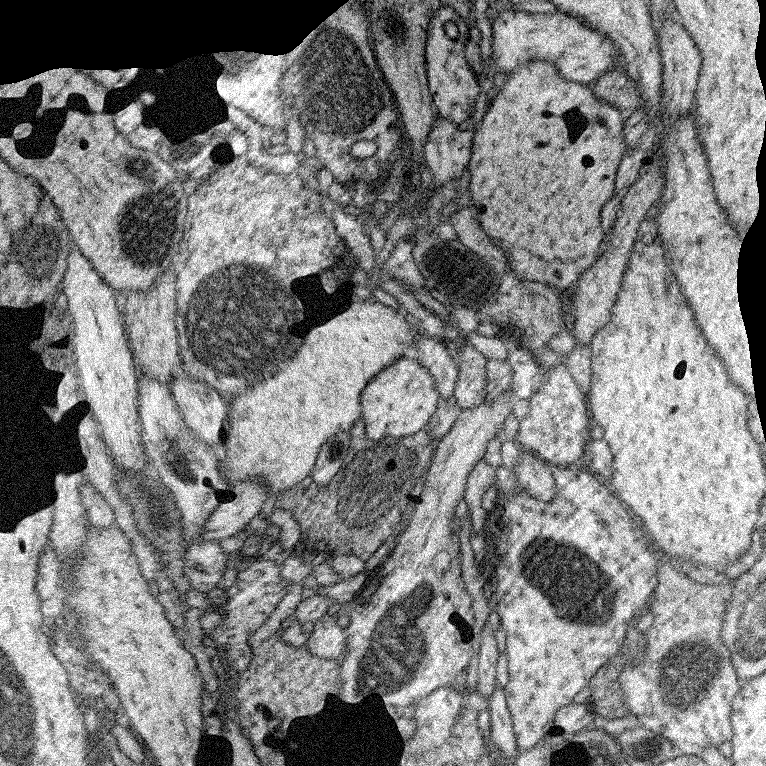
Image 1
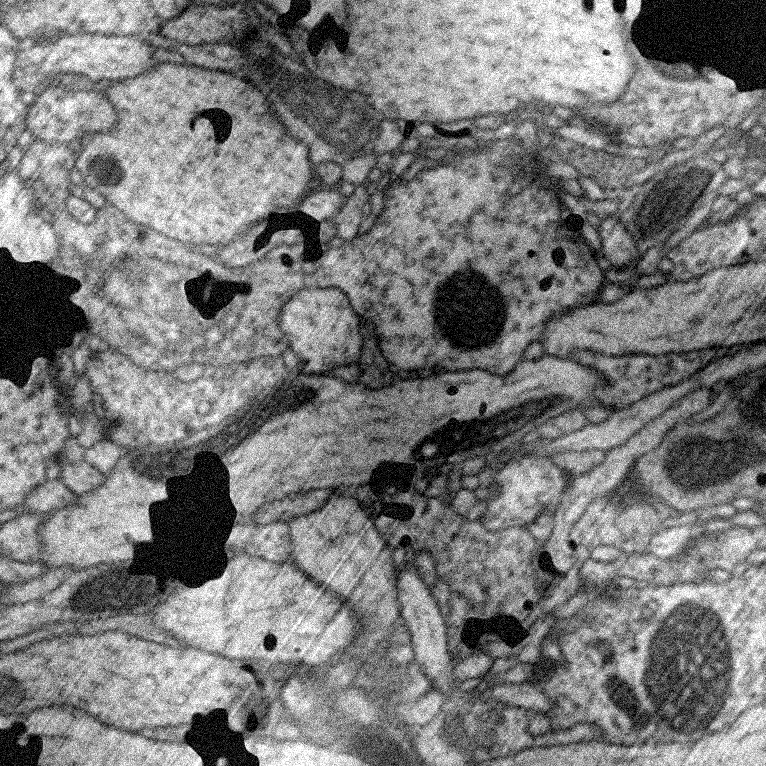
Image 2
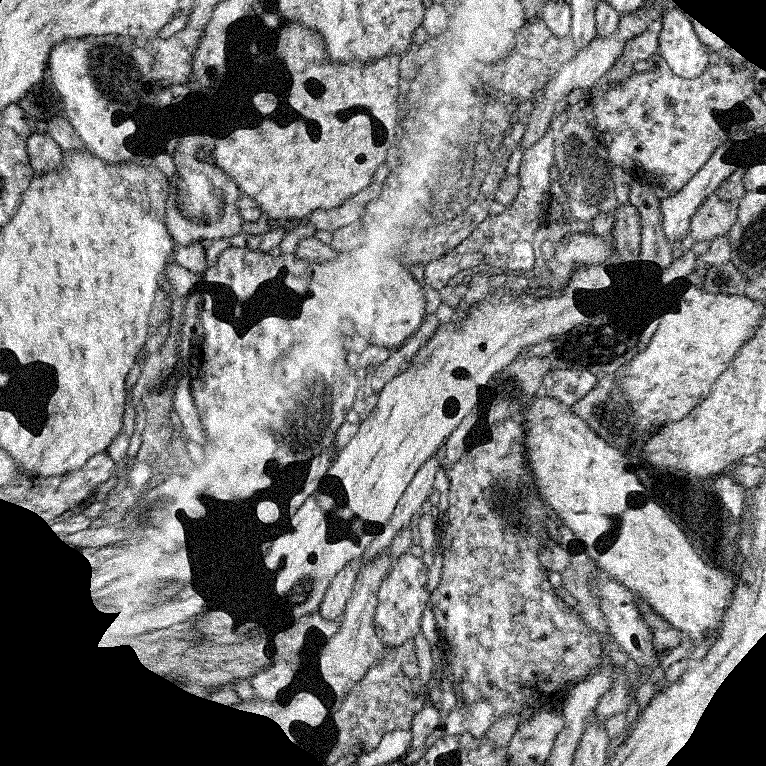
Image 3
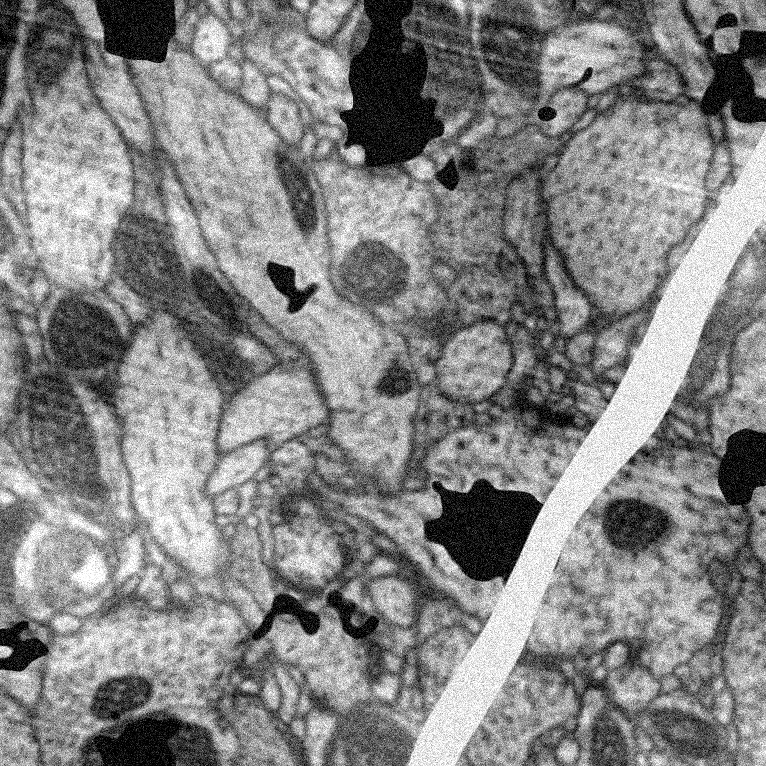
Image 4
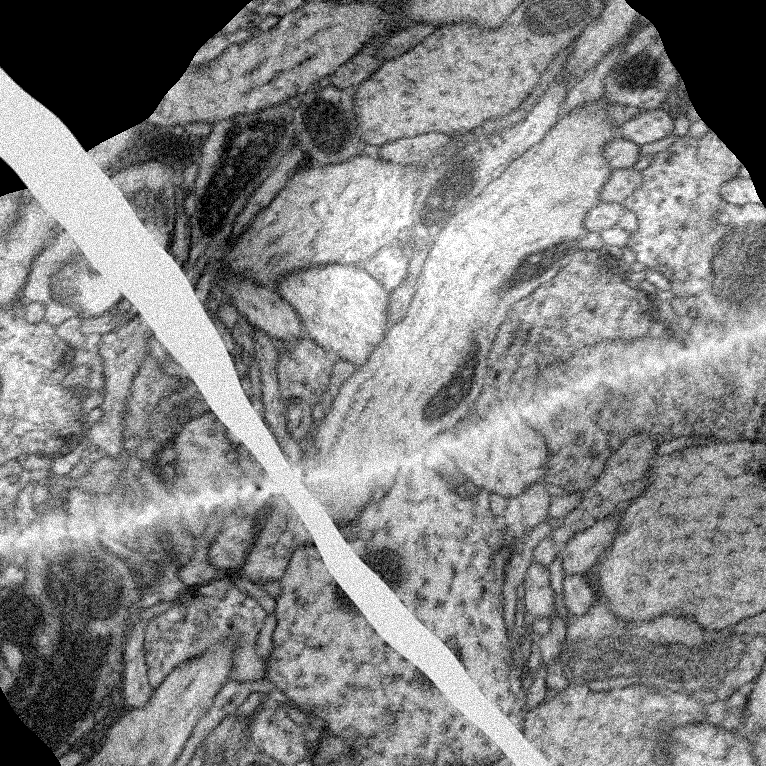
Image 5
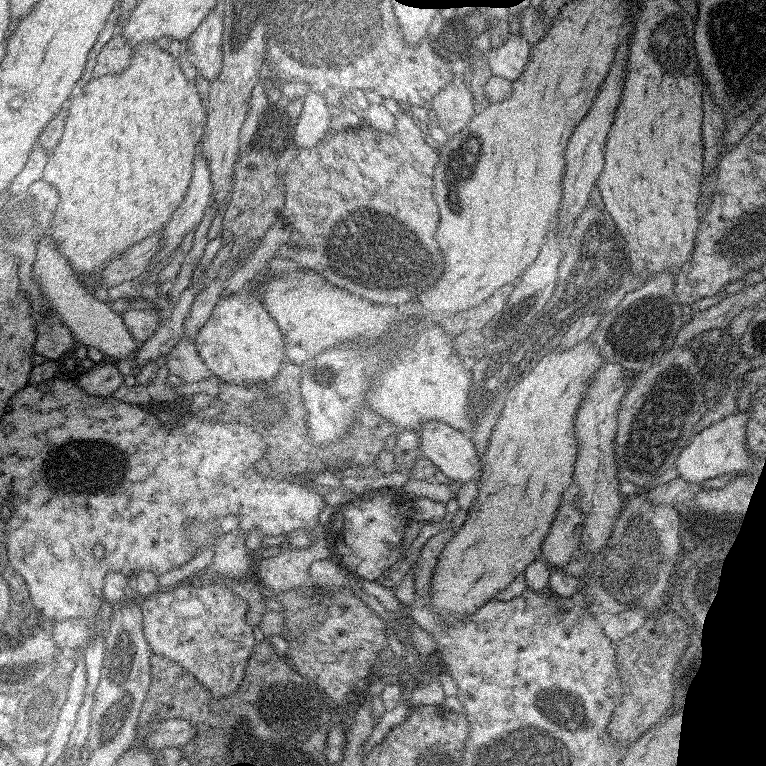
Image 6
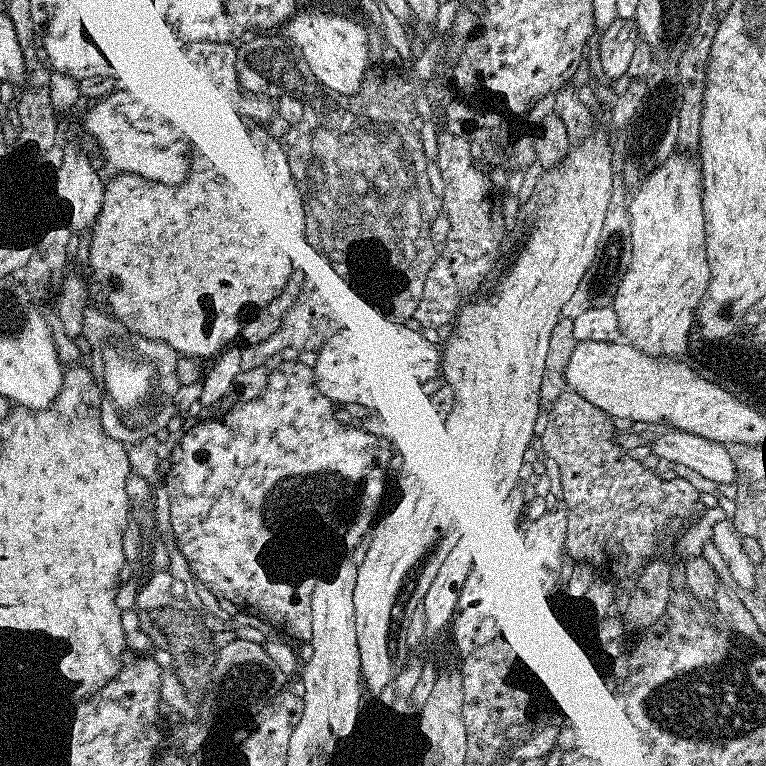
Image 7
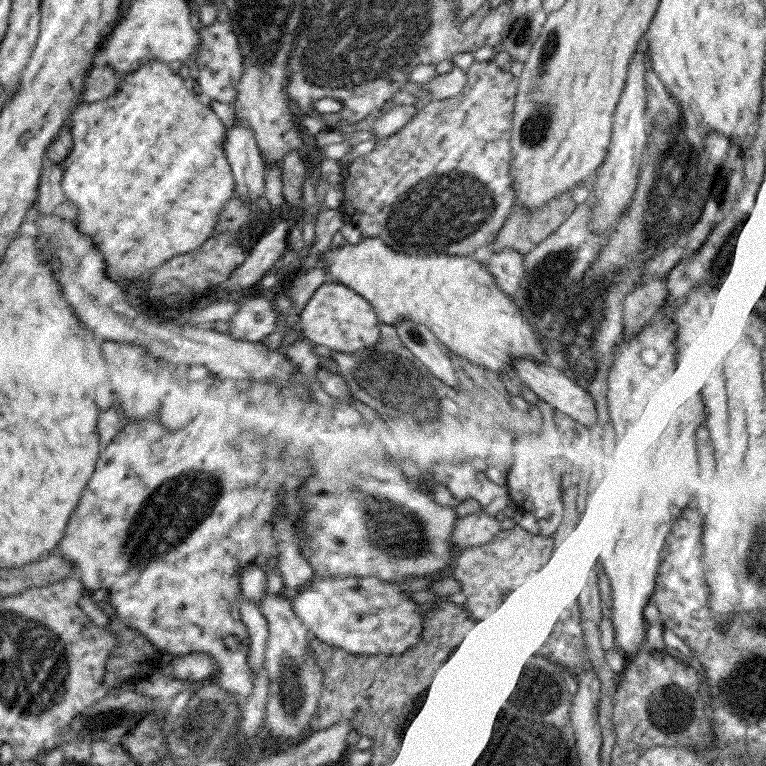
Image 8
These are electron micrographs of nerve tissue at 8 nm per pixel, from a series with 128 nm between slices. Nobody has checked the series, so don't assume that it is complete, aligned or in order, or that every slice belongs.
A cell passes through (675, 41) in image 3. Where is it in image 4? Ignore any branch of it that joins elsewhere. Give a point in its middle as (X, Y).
(331, 0)

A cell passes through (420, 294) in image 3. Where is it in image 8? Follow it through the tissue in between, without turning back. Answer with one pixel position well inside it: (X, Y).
(341, 320)

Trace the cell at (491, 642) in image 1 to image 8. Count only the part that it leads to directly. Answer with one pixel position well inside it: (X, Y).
(296, 686)

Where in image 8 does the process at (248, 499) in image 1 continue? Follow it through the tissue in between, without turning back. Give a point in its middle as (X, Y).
(552, 386)

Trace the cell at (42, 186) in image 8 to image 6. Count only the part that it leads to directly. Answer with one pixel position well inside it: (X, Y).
(31, 172)

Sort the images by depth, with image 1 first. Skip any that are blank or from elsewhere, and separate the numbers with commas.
1, 8, 6, 4, 5, 2, 7, 3

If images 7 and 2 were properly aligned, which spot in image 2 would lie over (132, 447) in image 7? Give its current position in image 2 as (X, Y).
(389, 127)

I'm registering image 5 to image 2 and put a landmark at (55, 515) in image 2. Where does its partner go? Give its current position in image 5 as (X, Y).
(583, 182)

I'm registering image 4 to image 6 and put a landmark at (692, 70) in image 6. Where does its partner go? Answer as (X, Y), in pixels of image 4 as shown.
(32, 62)

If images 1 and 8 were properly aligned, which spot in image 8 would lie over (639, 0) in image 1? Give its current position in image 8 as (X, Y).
(40, 4)

